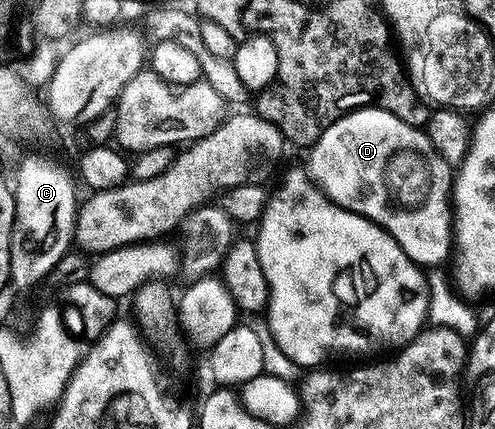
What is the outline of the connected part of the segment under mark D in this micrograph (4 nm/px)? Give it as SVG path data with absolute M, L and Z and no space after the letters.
M358 108L333 122L310 152L311 173L335 204L385 228L416 264L440 266L449 259L454 248L454 168L434 150L424 128L402 122L385 108Z

